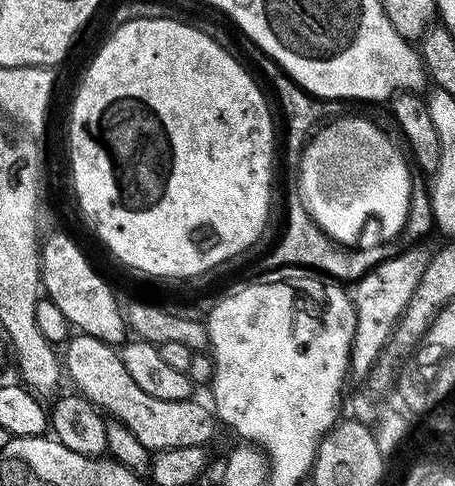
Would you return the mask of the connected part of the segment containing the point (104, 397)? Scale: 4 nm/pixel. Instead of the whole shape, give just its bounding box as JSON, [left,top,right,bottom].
[63,334,215,453]

